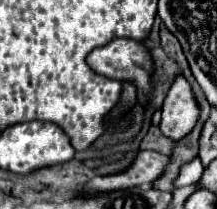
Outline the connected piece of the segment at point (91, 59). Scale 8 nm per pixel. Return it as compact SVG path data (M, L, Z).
M113 39L111 43L93 49L87 55L87 65L95 73L117 79L117 81L131 79L139 87L141 103L145 103L145 99L151 93L149 75L151 75L153 63L147 49L139 41Z

